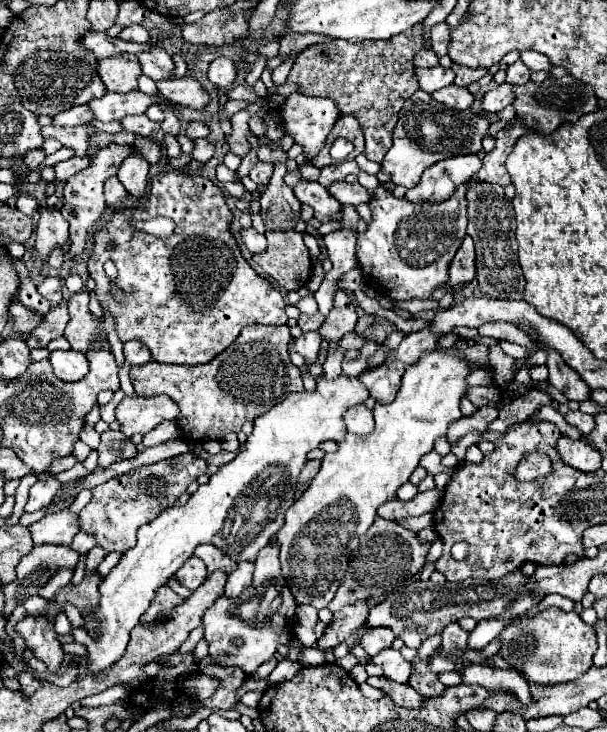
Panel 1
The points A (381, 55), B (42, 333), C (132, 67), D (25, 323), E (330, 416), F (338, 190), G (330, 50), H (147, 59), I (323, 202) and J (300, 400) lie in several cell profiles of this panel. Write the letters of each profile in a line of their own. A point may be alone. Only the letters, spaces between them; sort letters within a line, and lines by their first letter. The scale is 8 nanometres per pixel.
A G
B
C
D
E J
F
H
I

